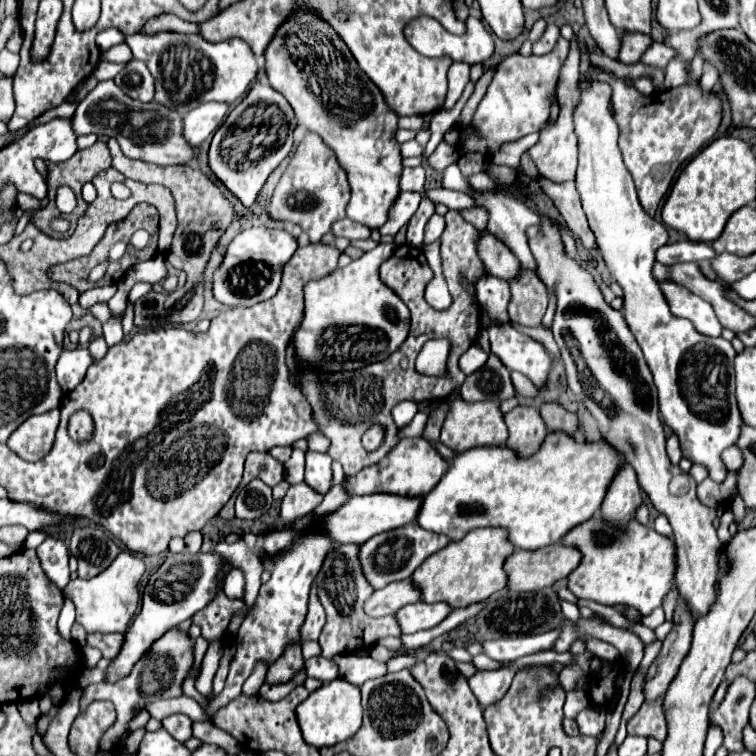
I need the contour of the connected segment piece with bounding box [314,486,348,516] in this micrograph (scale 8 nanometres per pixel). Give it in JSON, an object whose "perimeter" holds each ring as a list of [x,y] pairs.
{"perimeter":[[[334,486],[334,488],[330,488],[330,492],[324,496],[324,502],[314,510],[314,514],[316,514],[316,516],[326,516],[326,514],[334,512],[336,508],[340,508],[346,500],[348,500],[348,496],[344,494],[342,486]]]}

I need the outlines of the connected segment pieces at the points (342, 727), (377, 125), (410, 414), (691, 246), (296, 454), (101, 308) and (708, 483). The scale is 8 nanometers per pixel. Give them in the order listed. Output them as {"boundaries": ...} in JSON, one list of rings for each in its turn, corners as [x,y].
{"boundaries":[[[[336,678],[322,688],[314,690],[298,708],[296,708],[296,720],[300,726],[300,732],[304,734],[306,744],[324,748],[334,746],[338,742],[344,742],[346,738],[354,736],[356,730],[362,724],[362,704],[360,704],[360,688]]],[[[298,10],[290,14],[288,20],[284,20],[284,24],[280,24],[276,30],[276,38],[268,44],[264,56],[270,86],[288,100],[298,124],[322,136],[328,148],[334,150],[342,168],[348,172],[352,198],[346,206],[346,216],[368,228],[380,228],[388,220],[388,208],[400,192],[398,182],[402,172],[400,144],[394,138],[398,116],[388,108],[382,92],[378,92],[376,84],[360,70],[352,52],[344,40],[340,40],[338,32],[330,24],[324,24],[320,14],[312,10]]],[[[400,402],[392,410],[392,416],[394,416],[394,422],[398,424],[398,428],[404,428],[404,426],[408,426],[412,422],[416,412],[418,412],[418,404],[416,402]]],[[[676,242],[666,244],[656,252],[656,258],[660,264],[672,266],[678,262],[698,262],[698,260],[712,260],[716,258],[716,252],[712,246],[704,242]]],[[[294,448],[290,460],[284,464],[286,466],[286,480],[290,484],[298,484],[304,480],[304,452]]],[[[100,302],[100,304],[92,306],[92,316],[94,316],[96,320],[100,320],[102,324],[106,324],[106,322],[112,318],[112,310],[108,308],[106,302]]],[[[730,472],[722,484],[714,484],[710,478],[698,484],[698,500],[702,504],[710,504],[710,508],[718,508],[724,502],[730,502],[736,494],[736,472]]]]}

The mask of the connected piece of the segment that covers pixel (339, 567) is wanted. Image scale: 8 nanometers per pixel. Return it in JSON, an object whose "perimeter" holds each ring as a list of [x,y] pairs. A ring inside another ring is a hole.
{"perimeter":[[[356,544],[336,546],[334,550],[328,552],[320,568],[320,574],[316,576],[316,586],[318,586],[318,598],[326,610],[326,626],[320,634],[320,646],[322,646],[324,658],[372,648],[384,636],[400,636],[400,628],[394,616],[376,620],[376,618],[366,616],[362,610],[364,602],[370,598],[374,588],[364,580],[364,574],[358,562]]]}

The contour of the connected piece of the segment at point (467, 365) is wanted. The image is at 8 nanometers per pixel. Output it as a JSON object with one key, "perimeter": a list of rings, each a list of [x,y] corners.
{"perimeter":[[[474,342],[462,356],[460,356],[460,370],[468,376],[472,372],[476,372],[478,368],[482,368],[486,364],[488,354],[480,348],[478,342]]]}

